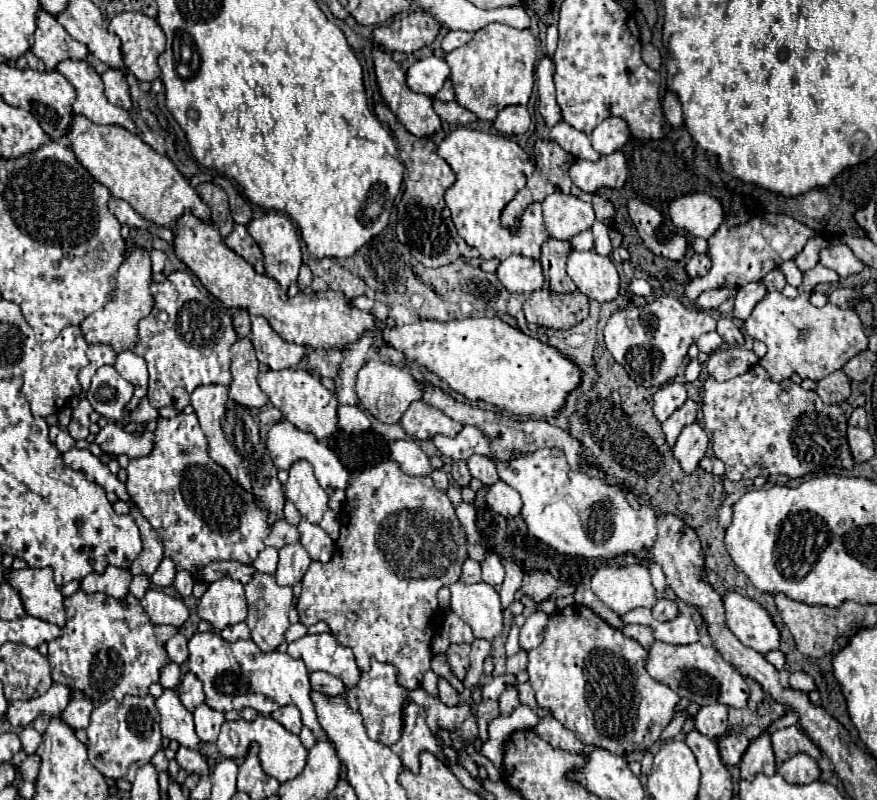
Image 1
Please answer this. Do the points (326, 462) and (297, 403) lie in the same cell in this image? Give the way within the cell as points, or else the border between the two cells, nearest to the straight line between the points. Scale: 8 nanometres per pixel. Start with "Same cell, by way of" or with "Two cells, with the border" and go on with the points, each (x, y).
Two cells, with the border (284, 419), (289, 420), (294, 426), (296, 426), (296, 428), (299, 428), (304, 432), (309, 432), (310, 434), (313, 434), (319, 441), (326, 442)

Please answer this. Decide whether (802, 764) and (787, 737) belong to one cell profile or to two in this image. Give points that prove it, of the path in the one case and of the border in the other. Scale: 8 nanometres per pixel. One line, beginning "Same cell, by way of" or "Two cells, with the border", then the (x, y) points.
Two cells, with the border (778, 768), (786, 760), (800, 752), (808, 754), (814, 760), (819, 761)

